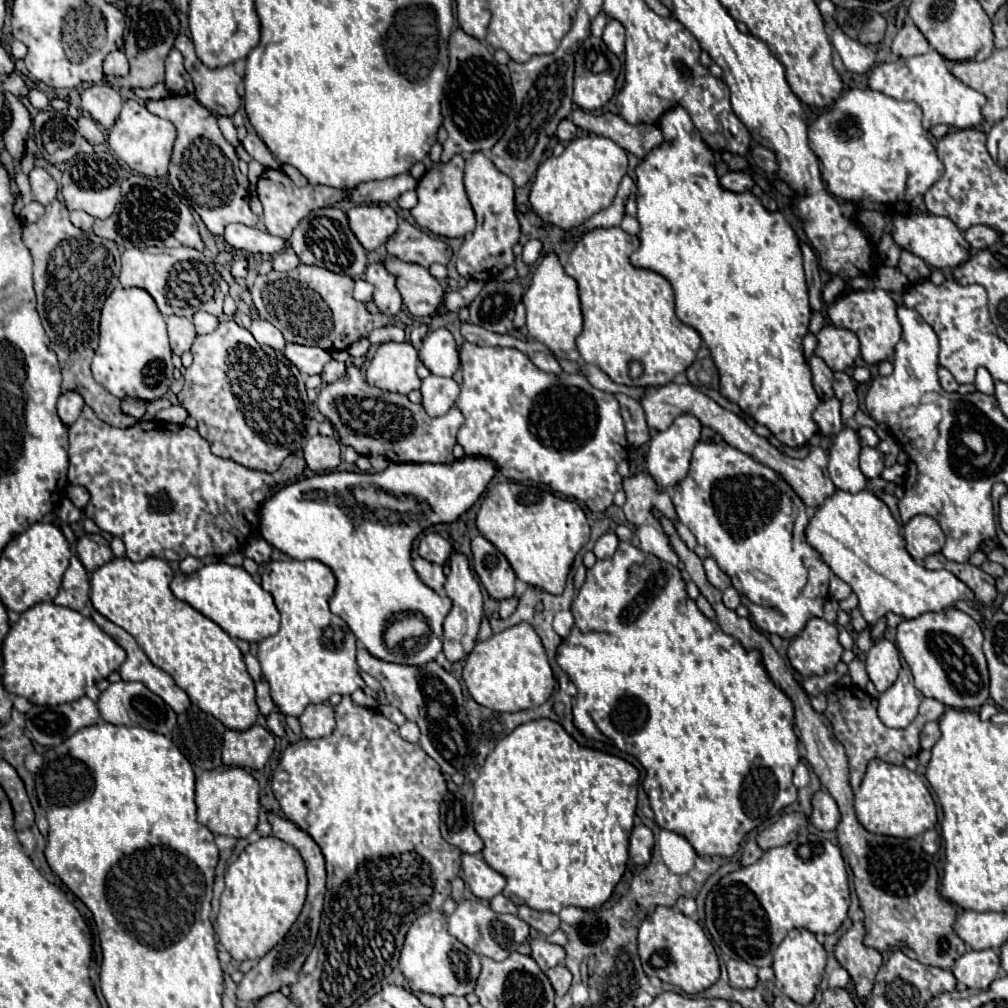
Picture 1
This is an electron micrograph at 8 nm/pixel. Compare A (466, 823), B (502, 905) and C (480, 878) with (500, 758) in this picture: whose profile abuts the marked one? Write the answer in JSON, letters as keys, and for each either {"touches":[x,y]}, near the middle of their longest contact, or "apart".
{"A":{"touches":[474,828]},"B":{"touches":[510,899]},"C":{"touches":[495,870]}}

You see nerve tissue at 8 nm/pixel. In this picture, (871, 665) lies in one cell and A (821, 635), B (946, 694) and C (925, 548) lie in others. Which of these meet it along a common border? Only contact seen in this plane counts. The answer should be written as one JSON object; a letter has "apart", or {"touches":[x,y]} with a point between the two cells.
{"A":"apart","B":{"touches":[898,650]},"C":"apart"}

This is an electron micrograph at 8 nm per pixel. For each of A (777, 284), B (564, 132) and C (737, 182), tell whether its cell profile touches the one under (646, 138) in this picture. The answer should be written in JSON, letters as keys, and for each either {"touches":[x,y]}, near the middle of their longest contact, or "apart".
{"A":{"touches":[657,145]},"B":{"touches":[574,123]},"C":"apart"}

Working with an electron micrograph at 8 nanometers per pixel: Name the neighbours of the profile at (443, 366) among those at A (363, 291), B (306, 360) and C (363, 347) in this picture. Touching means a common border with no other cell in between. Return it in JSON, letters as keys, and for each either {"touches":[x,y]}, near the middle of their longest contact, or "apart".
{"A":"apart","B":"apart","C":"apart"}

